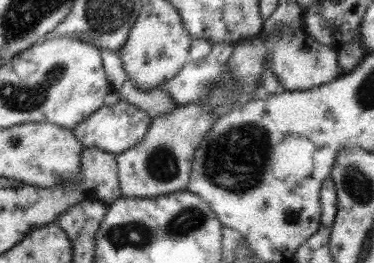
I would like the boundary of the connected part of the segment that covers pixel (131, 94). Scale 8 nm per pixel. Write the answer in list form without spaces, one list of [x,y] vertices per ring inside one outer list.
[[[134,79],[124,81],[120,92],[120,98],[124,102],[137,106],[149,115],[160,116],[170,112],[175,107],[175,102],[166,89],[158,91],[143,91],[135,87]]]

